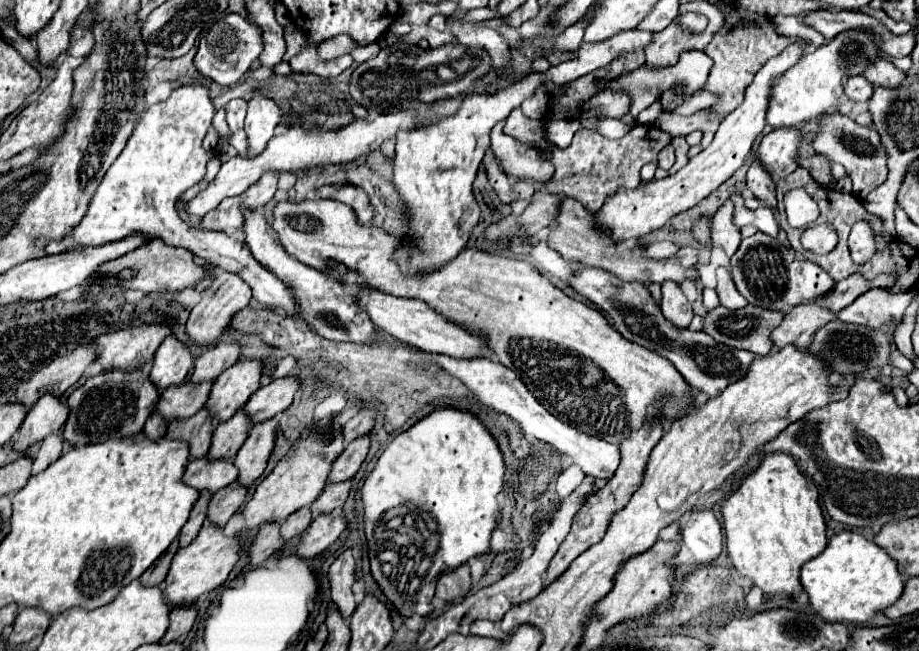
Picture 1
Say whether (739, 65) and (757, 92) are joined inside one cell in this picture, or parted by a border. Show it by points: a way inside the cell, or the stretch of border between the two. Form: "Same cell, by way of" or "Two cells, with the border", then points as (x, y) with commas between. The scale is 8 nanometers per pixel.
Two cells, with the border (718, 130), (720, 123), (736, 107), (742, 104), (746, 95), (746, 89), (752, 84), (756, 73), (770, 59), (781, 55), (784, 49), (791, 44)

